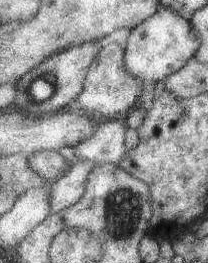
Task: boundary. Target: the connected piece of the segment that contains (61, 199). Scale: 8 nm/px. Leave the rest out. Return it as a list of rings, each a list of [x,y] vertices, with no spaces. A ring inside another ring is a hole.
[[[90,160],[75,163],[60,181],[54,182],[53,191],[50,193],[50,203],[53,207],[50,215],[76,205],[84,197],[90,171],[95,169],[96,165],[96,162]]]

